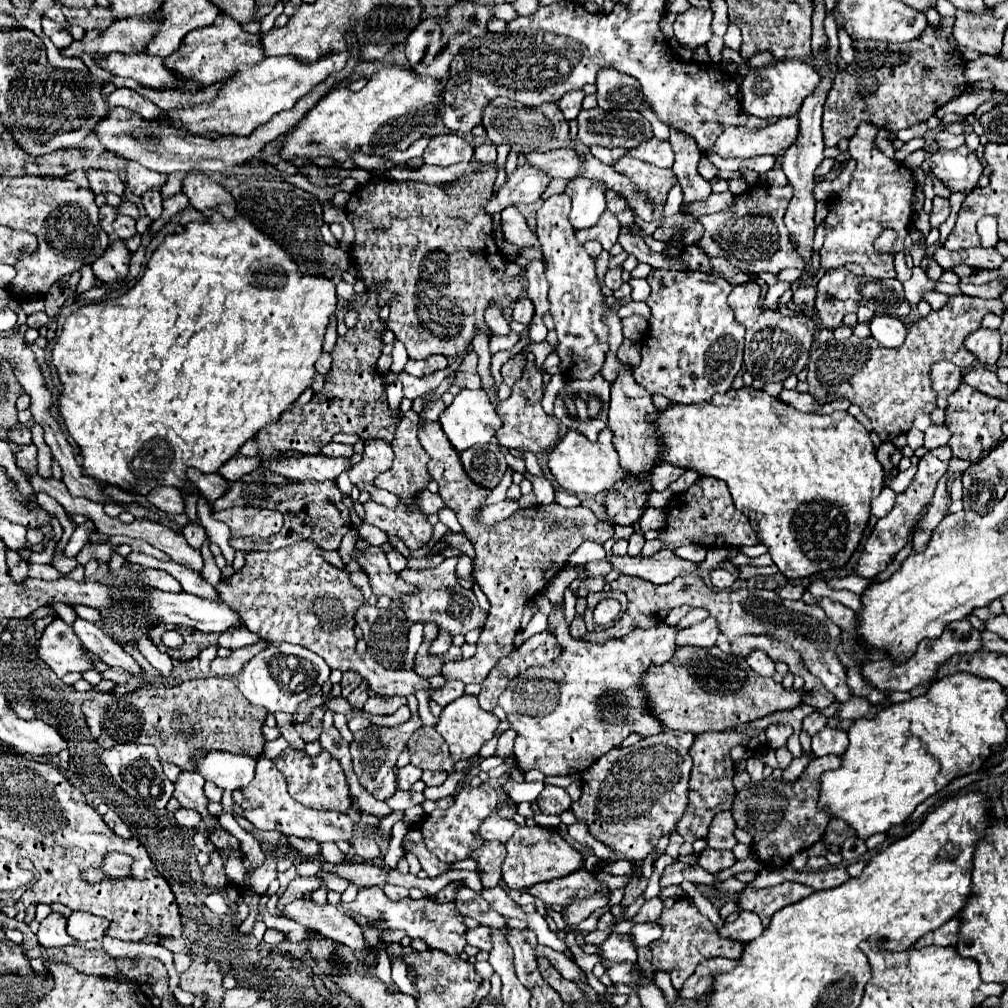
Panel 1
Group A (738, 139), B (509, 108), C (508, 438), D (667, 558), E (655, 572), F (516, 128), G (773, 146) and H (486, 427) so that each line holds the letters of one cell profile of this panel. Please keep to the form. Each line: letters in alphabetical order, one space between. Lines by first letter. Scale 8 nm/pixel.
A G
B F
C
D E
H

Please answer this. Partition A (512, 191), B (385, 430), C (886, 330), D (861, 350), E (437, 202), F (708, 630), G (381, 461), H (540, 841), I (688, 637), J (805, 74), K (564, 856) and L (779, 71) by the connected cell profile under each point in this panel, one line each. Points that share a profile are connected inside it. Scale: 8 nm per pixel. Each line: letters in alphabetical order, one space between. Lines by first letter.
A
B
C
D
E
F I
G
H K
J L

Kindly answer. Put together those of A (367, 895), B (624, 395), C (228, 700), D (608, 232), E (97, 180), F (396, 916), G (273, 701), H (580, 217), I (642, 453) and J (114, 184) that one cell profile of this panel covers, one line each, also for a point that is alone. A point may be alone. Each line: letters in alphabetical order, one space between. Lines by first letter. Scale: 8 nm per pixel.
A F
B I
C
D
E J
G
H

